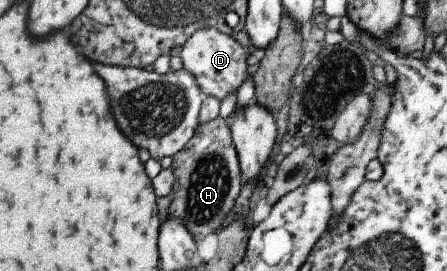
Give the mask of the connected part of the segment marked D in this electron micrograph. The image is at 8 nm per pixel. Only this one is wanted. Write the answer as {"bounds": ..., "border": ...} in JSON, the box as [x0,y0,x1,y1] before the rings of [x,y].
{"bounds":[179,27,250,101],"border":[[[214,27],[196,29],[181,46],[179,57],[183,69],[193,74],[201,93],[219,101],[231,90],[236,90],[246,76],[250,75],[245,63],[246,48],[232,35],[224,34]]]}

